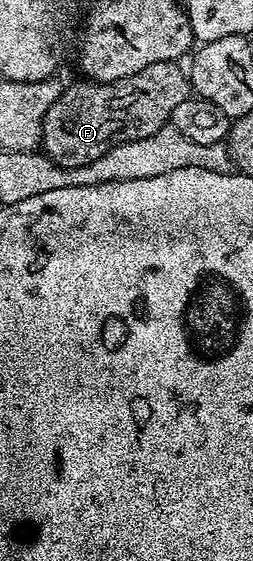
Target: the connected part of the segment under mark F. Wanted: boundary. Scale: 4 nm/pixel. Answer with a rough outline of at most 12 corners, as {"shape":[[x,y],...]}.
{"shape":[[174,60],[103,84],[80,78],[46,110],[63,168],[154,135],[193,95]]}

